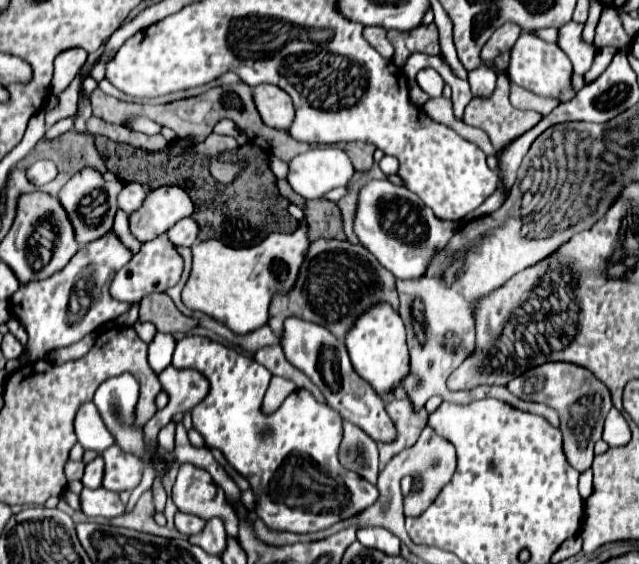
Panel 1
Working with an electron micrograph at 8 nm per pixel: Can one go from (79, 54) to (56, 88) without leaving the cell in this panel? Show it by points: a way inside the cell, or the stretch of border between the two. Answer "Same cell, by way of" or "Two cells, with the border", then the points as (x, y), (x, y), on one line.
Same cell, by way of (64, 68)

